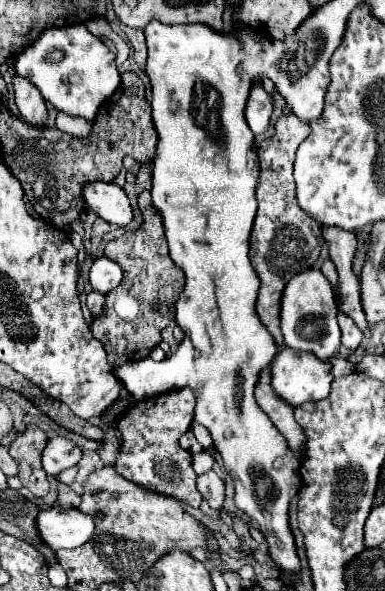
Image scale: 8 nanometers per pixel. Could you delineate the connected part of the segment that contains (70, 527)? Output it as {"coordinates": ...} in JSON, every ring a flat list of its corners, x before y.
{"coordinates":[[56,506,40,510,36,530,40,540,56,552,60,548,78,548,90,540,94,532,94,520,74,508,66,510]]}

